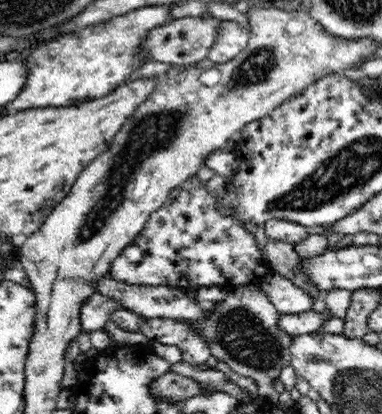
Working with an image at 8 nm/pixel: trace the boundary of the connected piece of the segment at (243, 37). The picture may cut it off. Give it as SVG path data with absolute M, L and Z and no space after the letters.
M221 21L217 28L215 40L207 52L206 59L214 64L224 64L235 58L247 46L249 33L236 21Z

